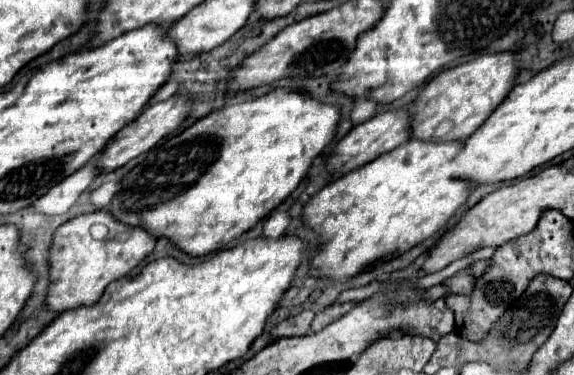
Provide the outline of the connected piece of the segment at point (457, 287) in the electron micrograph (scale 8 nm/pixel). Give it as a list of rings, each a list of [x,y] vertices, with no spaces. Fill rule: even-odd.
[[[465,268],[459,274],[455,274],[453,278],[445,280],[445,284],[451,294],[469,294],[473,290],[473,280],[475,278],[469,274],[469,268]]]

